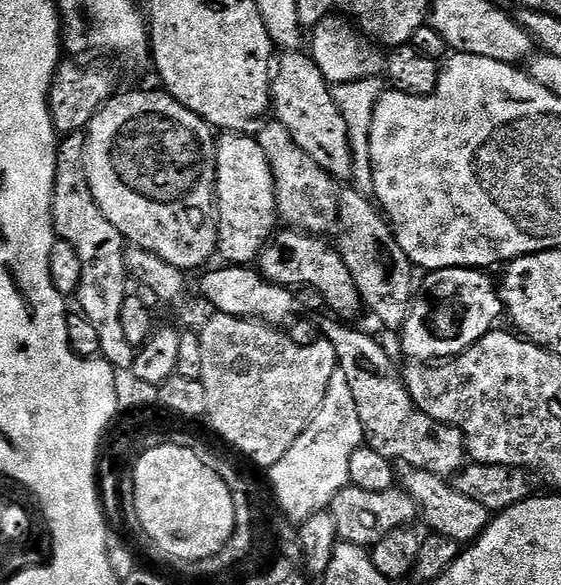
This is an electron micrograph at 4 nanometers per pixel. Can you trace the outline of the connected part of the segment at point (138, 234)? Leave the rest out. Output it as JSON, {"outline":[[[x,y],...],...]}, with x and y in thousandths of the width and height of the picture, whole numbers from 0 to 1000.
{"outline":[[[237,152],[232,159],[210,157],[182,179],[178,190],[162,203],[152,227],[152,284],[155,285],[155,313],[162,320],[162,333],[191,368],[191,374],[214,395],[217,405],[232,421],[269,429],[269,436],[283,436],[283,443],[298,443],[312,458],[324,463],[351,460],[357,453],[371,455],[373,444],[387,432],[387,381],[381,371],[387,340],[387,244],[381,222],[360,200],[348,197],[333,183],[326,183],[316,171],[292,156],[271,159],[266,152]]]}

